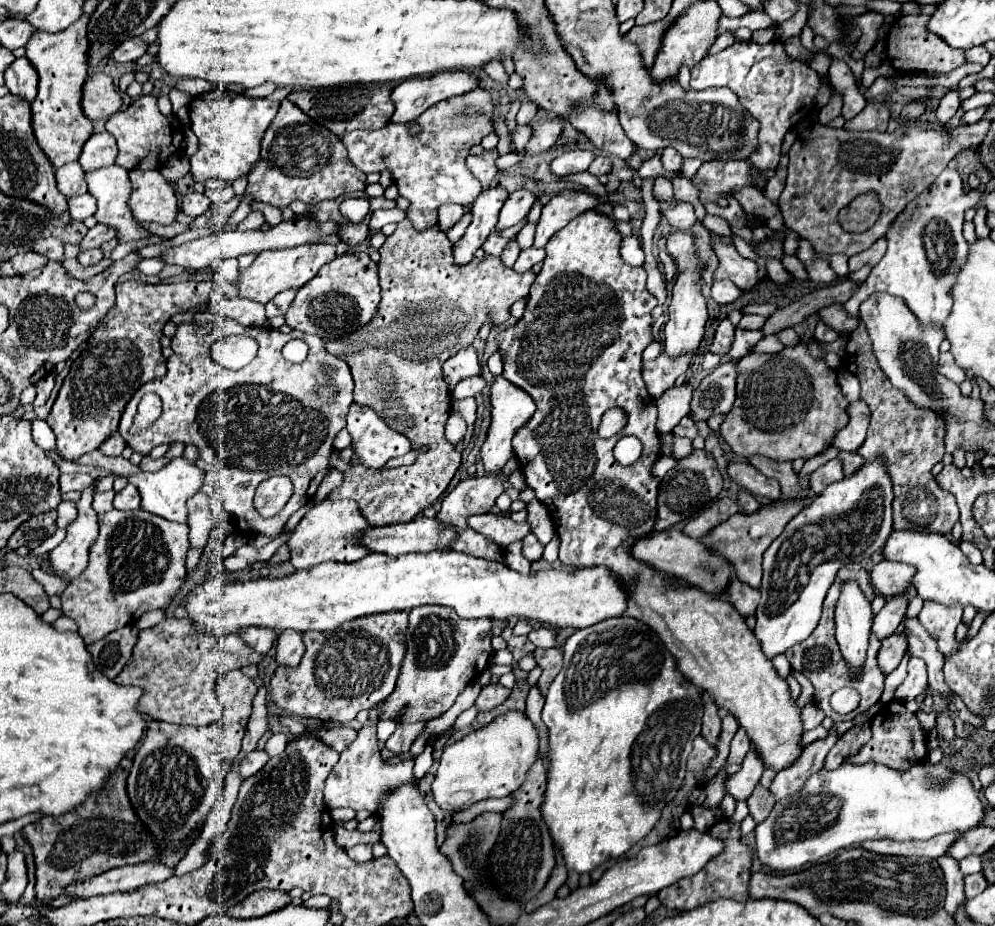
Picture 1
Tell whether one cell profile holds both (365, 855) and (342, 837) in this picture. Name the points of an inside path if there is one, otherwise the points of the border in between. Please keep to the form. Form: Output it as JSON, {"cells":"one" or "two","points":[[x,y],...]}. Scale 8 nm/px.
{"cells":"two","points":[[346,850],[351,849],[352,847],[359,845],[360,843],[365,843],[372,846]]}

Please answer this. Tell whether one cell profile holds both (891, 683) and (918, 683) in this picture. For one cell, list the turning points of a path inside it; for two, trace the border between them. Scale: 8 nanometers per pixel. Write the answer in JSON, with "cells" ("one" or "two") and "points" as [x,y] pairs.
{"cells":"two","points":[[895,700],[896,689],[898,689],[898,687],[902,684],[902,681],[906,679],[906,675],[908,675],[908,661],[910,661],[911,656]]}

